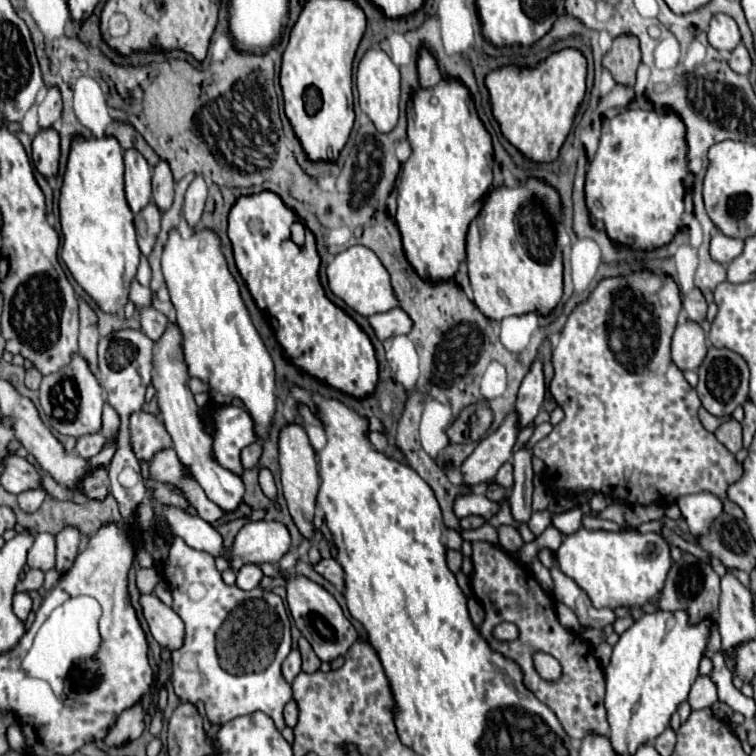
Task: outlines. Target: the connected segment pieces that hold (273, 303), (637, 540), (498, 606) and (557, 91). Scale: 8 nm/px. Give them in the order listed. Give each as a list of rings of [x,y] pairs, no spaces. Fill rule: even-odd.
[[[264,191],[264,193],[252,195],[252,197],[240,197],[228,217],[228,237],[232,243],[236,269],[242,275],[256,307],[260,311],[266,311],[280,323],[280,347],[282,347],[282,353],[290,359],[290,363],[294,367],[298,367],[302,373],[308,373],[310,377],[314,377],[314,379],[338,389],[340,393],[350,395],[350,397],[356,397],[356,399],[370,397],[374,393],[376,381],[378,381],[378,363],[376,363],[374,347],[372,347],[368,335],[358,327],[358,323],[326,299],[324,289],[318,279],[320,257],[316,253],[314,235],[306,229],[306,249],[300,251],[290,241],[292,223],[294,223],[292,211],[288,211],[284,207],[284,203],[280,201],[278,195]]]
[[[580,529],[580,531],[564,537],[560,549],[556,551],[556,559],[558,559],[558,567],[562,569],[562,573],[566,573],[568,577],[574,577],[574,581],[578,583],[580,589],[586,589],[586,595],[590,597],[590,603],[596,609],[628,607],[630,617],[634,621],[644,615],[642,605],[654,601],[656,595],[662,593],[666,575],[672,567],[668,543],[660,535],[654,535],[654,533],[642,535],[640,531],[588,531],[588,529]]]
[[[476,541],[476,543],[472,543],[472,549],[474,549],[474,553],[472,553],[472,591],[474,591],[474,595],[478,597],[480,605],[484,607],[484,613],[486,613],[484,623],[480,625],[480,633],[482,633],[484,641],[490,645],[492,651],[496,651],[496,653],[504,655],[506,659],[512,659],[514,663],[518,663],[518,667],[520,667],[520,671],[522,671],[522,675],[524,675],[524,685],[526,685],[544,705],[548,705],[548,707],[556,713],[556,717],[558,717],[558,721],[562,723],[564,731],[566,731],[572,739],[584,739],[586,733],[594,733],[594,735],[608,737],[610,731],[608,731],[606,709],[604,709],[604,693],[606,693],[604,671],[602,671],[598,659],[596,659],[594,653],[592,653],[592,645],[590,645],[590,643],[584,643],[580,637],[572,635],[570,631],[566,631],[566,629],[560,625],[560,621],[558,621],[558,617],[556,617],[556,603],[554,603],[552,595],[548,595],[548,593],[538,585],[538,581],[536,581],[534,577],[530,577],[530,571],[528,571],[526,567],[522,569],[522,565],[520,565],[518,561],[514,561],[508,553],[496,549],[492,543],[480,543],[480,541]],[[502,621],[510,621],[510,623],[514,623],[514,625],[518,627],[520,635],[518,635],[516,641],[500,643],[500,641],[496,641],[496,639],[492,637],[492,629],[494,629],[498,623],[502,623]],[[538,651],[550,653],[552,657],[556,657],[556,659],[560,661],[560,665],[562,665],[562,677],[560,677],[556,683],[548,683],[548,681],[540,679],[540,675],[536,673],[536,669],[534,669],[534,659],[532,659],[532,657],[534,657]]]
[[[562,49],[550,55],[536,69],[518,71],[504,67],[486,77],[492,115],[502,135],[530,161],[552,163],[572,129],[574,117],[586,93],[586,59],[576,49]]]

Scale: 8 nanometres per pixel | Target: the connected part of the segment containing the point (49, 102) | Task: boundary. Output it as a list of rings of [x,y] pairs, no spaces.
[[[50,87],[44,103],[38,107],[38,125],[40,125],[40,129],[50,129],[61,118],[61,113],[61,93],[56,87]]]

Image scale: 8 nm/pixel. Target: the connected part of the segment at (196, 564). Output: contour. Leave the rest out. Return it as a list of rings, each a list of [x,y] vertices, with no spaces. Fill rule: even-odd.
[[[179,537],[174,538],[169,546],[168,559],[164,565],[164,579],[172,591],[172,609],[180,615],[186,625],[184,645],[172,651],[172,687],[180,699],[180,703],[198,703],[202,701],[206,707],[206,717],[216,723],[228,723],[240,715],[250,715],[256,711],[266,713],[278,731],[282,731],[284,719],[282,709],[292,699],[292,689],[280,673],[280,665],[290,651],[290,621],[285,603],[274,593],[266,593],[262,589],[242,591],[238,587],[230,587],[222,581],[220,571],[214,565],[214,557],[188,549]],[[200,587],[200,595],[192,595],[192,589]]]

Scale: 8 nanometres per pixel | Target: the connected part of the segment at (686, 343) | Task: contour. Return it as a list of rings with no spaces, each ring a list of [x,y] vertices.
[[[686,321],[676,327],[672,337],[672,361],[680,371],[696,371],[706,357],[706,339],[698,323]]]

